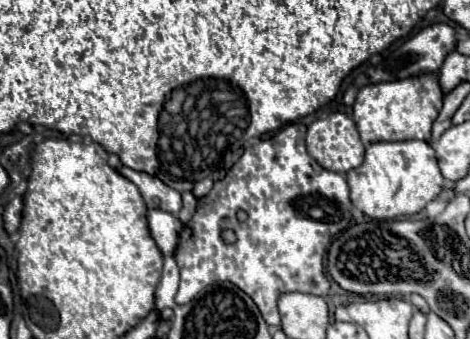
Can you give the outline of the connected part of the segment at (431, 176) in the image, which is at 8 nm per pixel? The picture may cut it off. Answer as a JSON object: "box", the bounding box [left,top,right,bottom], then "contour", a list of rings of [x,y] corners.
{"box":[347,140,443,220],"contour":[[[423,140],[373,142],[365,150],[363,164],[347,172],[347,184],[357,210],[375,220],[393,220],[421,212],[441,192],[443,176],[435,160],[435,150]]]}

